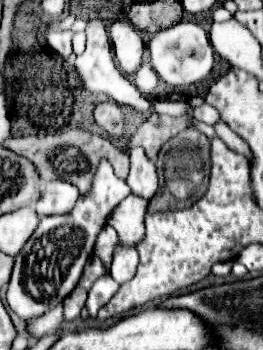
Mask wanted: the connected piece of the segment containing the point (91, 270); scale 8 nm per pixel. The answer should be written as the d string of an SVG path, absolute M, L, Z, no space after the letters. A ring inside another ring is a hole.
M92 259L86 267L84 267L84 273L82 273L82 279L80 279L80 285L84 287L84 289L90 289L92 287L92 283L98 279L98 277L102 277L104 275L104 267L102 267L102 263L100 263L100 259Z

